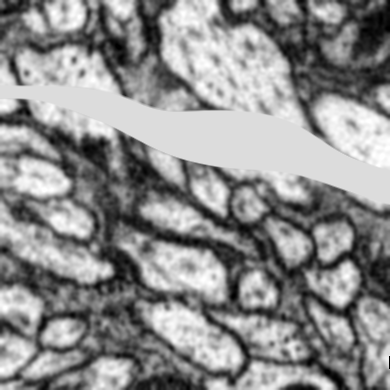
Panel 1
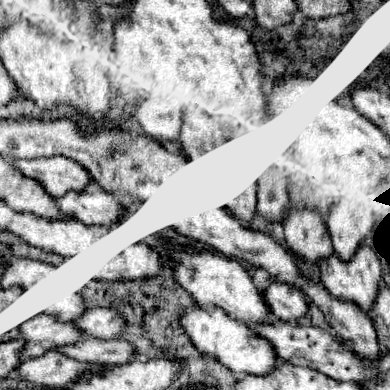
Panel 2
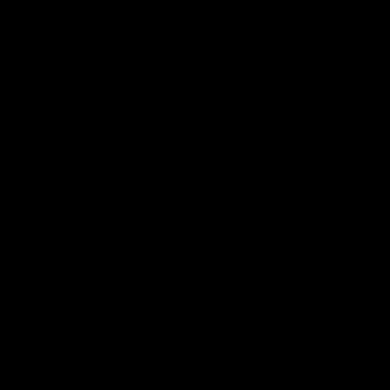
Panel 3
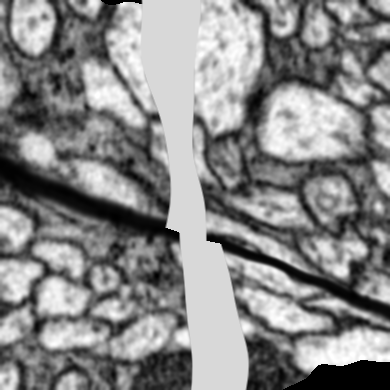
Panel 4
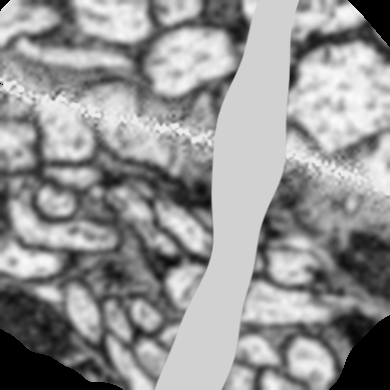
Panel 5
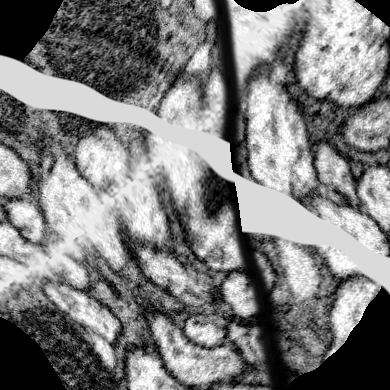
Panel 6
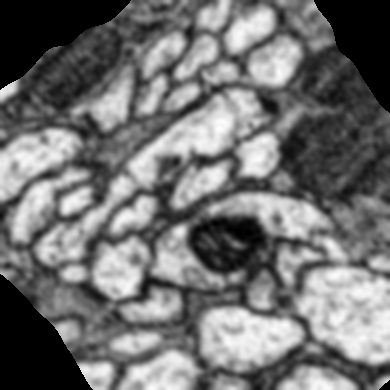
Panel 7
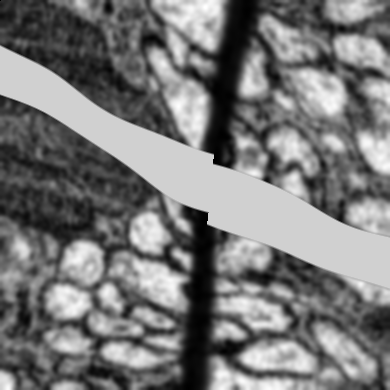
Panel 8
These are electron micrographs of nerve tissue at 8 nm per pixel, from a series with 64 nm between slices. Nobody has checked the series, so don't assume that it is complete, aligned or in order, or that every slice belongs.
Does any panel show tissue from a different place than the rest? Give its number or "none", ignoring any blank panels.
none

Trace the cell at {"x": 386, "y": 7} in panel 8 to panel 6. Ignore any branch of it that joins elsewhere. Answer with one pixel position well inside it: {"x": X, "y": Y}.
{"x": 376, "y": 126}

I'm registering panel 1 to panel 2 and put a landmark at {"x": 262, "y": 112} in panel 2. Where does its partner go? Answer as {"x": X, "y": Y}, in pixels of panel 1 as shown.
{"x": 288, "y": 102}

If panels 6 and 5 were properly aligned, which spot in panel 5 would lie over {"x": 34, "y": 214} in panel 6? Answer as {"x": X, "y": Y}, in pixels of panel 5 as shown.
{"x": 251, "y": 334}

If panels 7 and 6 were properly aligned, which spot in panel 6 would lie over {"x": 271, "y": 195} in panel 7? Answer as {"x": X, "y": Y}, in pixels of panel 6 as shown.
{"x": 150, "y": 139}

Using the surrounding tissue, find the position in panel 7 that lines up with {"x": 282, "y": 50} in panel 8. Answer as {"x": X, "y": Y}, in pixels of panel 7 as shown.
{"x": 230, "y": 380}

